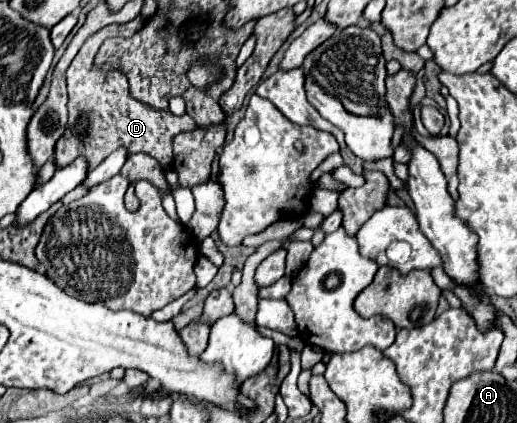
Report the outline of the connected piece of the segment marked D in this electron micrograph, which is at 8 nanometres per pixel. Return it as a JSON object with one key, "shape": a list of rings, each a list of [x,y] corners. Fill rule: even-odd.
{"shape":[[[135,17],[129,23],[123,25],[107,25],[101,31],[97,31],[93,37],[89,37],[83,47],[79,49],[77,57],[67,69],[67,91],[69,91],[69,121],[65,127],[65,133],[55,143],[55,167],[63,169],[65,165],[71,165],[77,157],[87,159],[87,171],[95,169],[107,155],[111,155],[115,149],[125,147],[129,155],[133,153],[147,153],[159,161],[163,169],[169,169],[173,157],[171,157],[171,137],[183,131],[191,131],[197,125],[191,121],[191,117],[175,117],[171,111],[157,111],[141,101],[135,101],[129,97],[127,89],[127,77],[119,71],[101,73],[93,67],[93,57],[101,43],[109,37],[131,38],[145,23],[145,17]]]}

